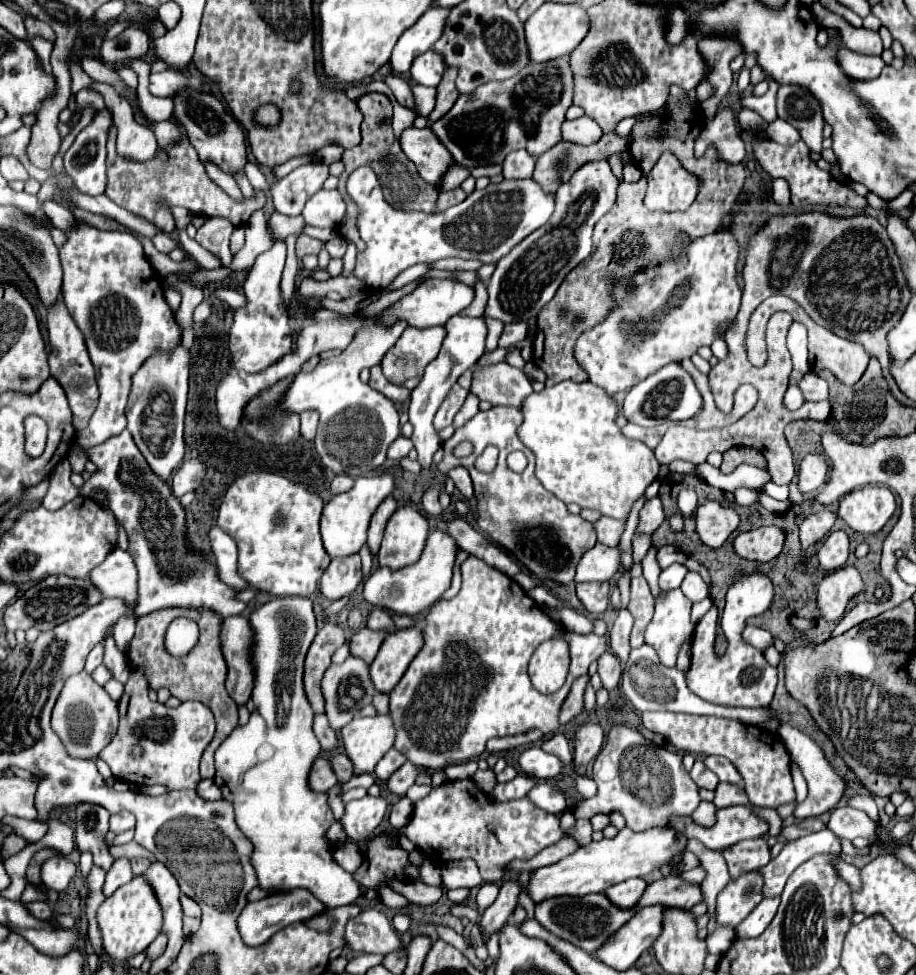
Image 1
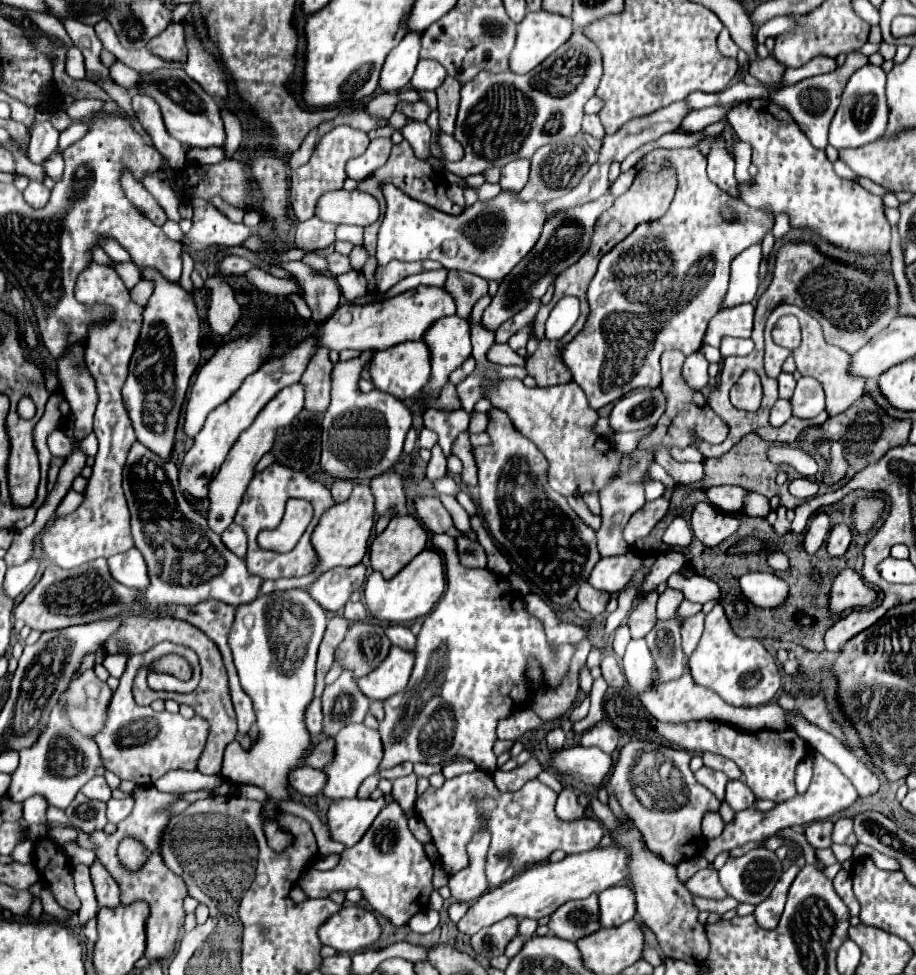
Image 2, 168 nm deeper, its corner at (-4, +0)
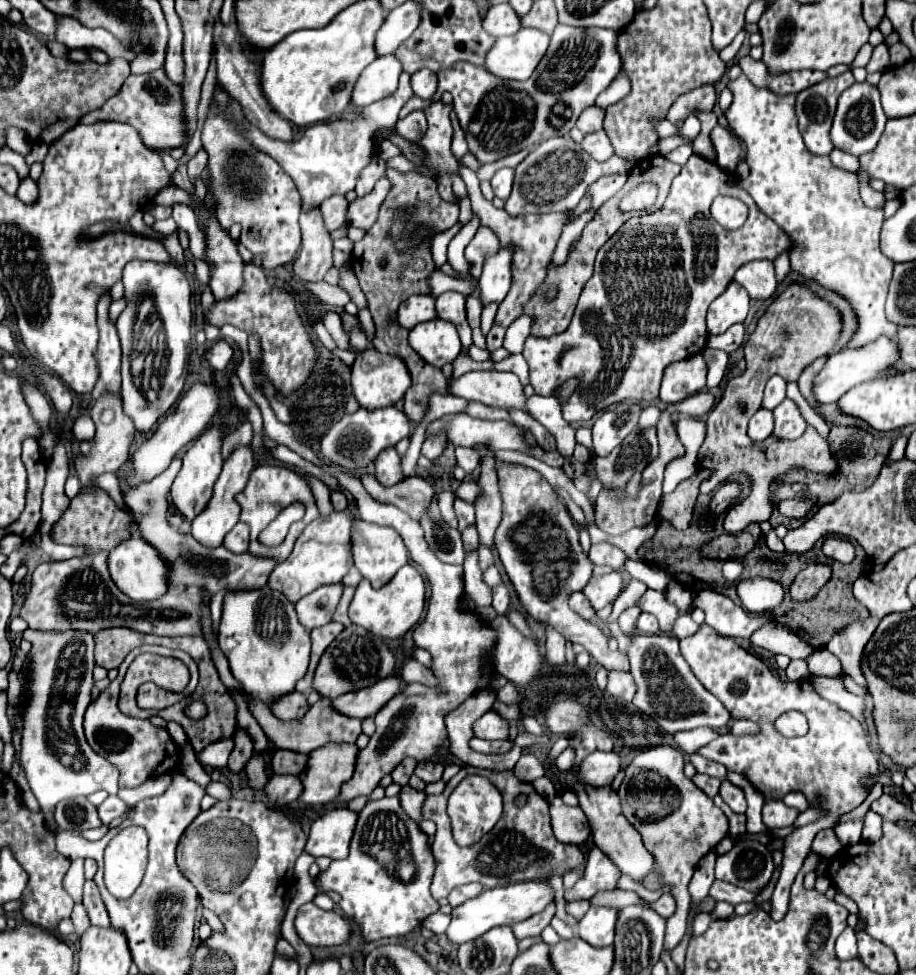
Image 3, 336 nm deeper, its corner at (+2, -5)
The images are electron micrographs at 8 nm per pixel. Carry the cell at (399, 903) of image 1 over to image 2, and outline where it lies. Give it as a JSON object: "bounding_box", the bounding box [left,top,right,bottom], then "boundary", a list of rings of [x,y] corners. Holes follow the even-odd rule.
{"bounding_box":[408,908,440,934],"boundary":[[[426,908],[426,910],[416,912],[416,914],[410,918],[408,926],[410,926],[410,930],[414,930],[414,932],[426,934],[426,932],[432,932],[432,930],[438,926],[438,920],[440,920],[440,918],[438,918],[438,912],[432,910],[432,908]]]}

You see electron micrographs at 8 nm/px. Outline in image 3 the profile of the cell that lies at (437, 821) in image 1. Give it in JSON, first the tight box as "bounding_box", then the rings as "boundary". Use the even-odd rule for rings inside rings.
{"bounding_box":[424,765,584,899],"boundary":[[[464,765],[458,775],[454,775],[448,783],[444,793],[440,795],[428,795],[424,805],[424,819],[430,819],[436,823],[438,831],[432,843],[432,853],[436,861],[436,871],[432,879],[432,897],[442,899],[448,897],[448,893],[454,887],[478,881],[486,889],[500,887],[506,883],[522,883],[526,879],[546,879],[552,875],[564,875],[580,865],[584,865],[584,853],[578,845],[566,845],[560,843],[550,825],[550,813],[548,813],[548,801],[542,797],[530,783],[520,781],[514,771],[482,771],[484,777],[488,777],[502,793],[504,797],[504,813],[500,821],[494,825],[490,833],[486,833],[478,843],[470,847],[460,847],[450,835],[450,819],[446,813],[446,801],[450,797],[450,791],[468,775],[476,773],[476,767]],[[526,795],[524,805],[516,805],[516,797]]]}

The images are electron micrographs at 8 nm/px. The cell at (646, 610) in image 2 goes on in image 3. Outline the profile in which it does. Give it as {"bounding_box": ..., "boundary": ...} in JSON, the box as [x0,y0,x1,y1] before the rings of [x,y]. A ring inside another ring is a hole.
{"bounding_box":[638,613,658,633],"boundary":[[[642,613],[638,617],[638,631],[642,633],[656,633],[658,631],[658,619],[650,613]]]}

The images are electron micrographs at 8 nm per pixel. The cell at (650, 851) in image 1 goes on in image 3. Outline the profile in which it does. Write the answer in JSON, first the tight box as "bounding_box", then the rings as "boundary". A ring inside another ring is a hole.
{"bounding_box":[446,881,554,945],"boundary":[[[538,881],[514,883],[514,885],[506,885],[506,887],[496,887],[496,889],[482,891],[478,897],[462,903],[460,907],[456,907],[452,911],[452,921],[450,921],[448,929],[446,929],[446,937],[452,943],[462,945],[466,941],[472,941],[472,939],[484,935],[492,927],[514,925],[518,921],[524,921],[524,919],[540,913],[552,899],[554,899],[554,889],[550,885],[538,883]]]}

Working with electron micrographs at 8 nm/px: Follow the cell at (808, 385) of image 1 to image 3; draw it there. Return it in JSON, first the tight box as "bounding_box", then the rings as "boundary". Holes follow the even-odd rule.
{"bounding_box":[772,399,806,441],"boundary":[[[784,399],[772,413],[774,413],[772,437],[782,439],[782,441],[792,441],[804,433],[806,421],[794,401]]]}

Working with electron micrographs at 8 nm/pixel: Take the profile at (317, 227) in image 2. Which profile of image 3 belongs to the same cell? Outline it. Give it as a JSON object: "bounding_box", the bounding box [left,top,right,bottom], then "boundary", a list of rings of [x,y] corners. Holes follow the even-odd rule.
{"bounding_box":[320,195,348,231],"boundary":[[[332,195],[332,197],[322,201],[320,209],[322,209],[322,215],[324,215],[324,223],[330,231],[338,229],[344,223],[346,207],[348,207],[348,199],[342,197],[342,195]]]}

